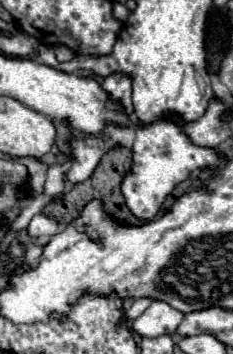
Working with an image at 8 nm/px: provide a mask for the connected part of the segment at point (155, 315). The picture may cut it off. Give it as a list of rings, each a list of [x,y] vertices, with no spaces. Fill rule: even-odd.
[[[154,301],[138,319],[132,321],[132,331],[140,337],[174,335],[182,317],[184,315],[180,311],[174,311],[168,303]]]

